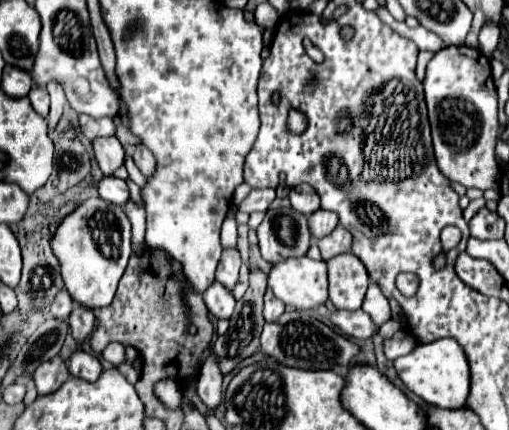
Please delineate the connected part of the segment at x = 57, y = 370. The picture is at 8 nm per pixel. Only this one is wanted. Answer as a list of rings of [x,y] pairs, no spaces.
[[[55,356],[43,364],[39,364],[39,368],[35,370],[35,386],[39,390],[39,394],[51,394],[55,392],[63,382],[69,380],[69,368],[65,364],[65,360],[61,356]]]

